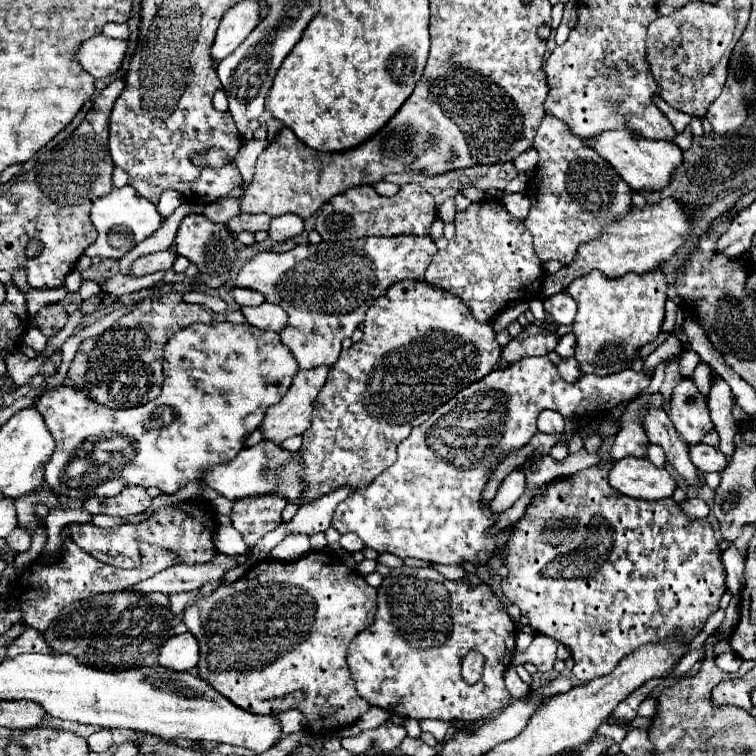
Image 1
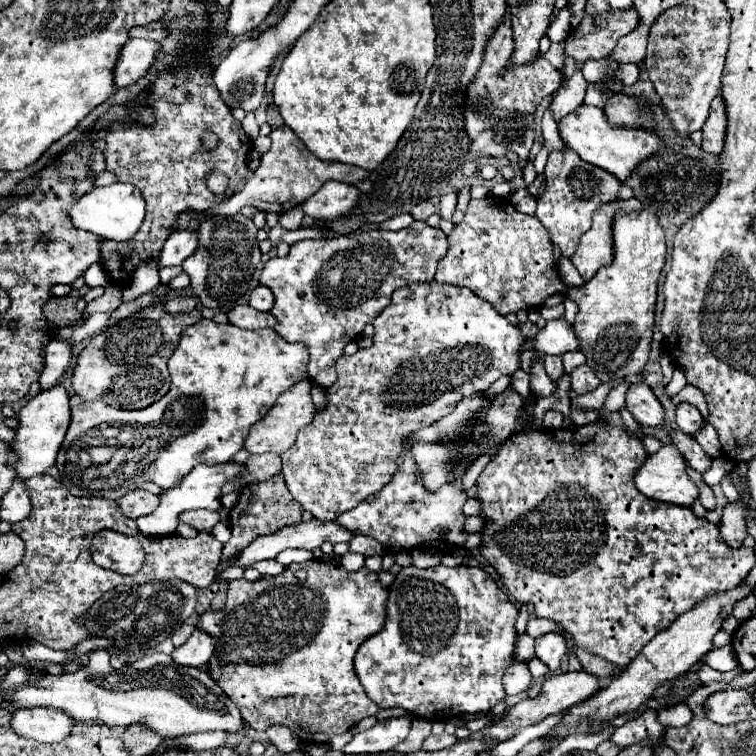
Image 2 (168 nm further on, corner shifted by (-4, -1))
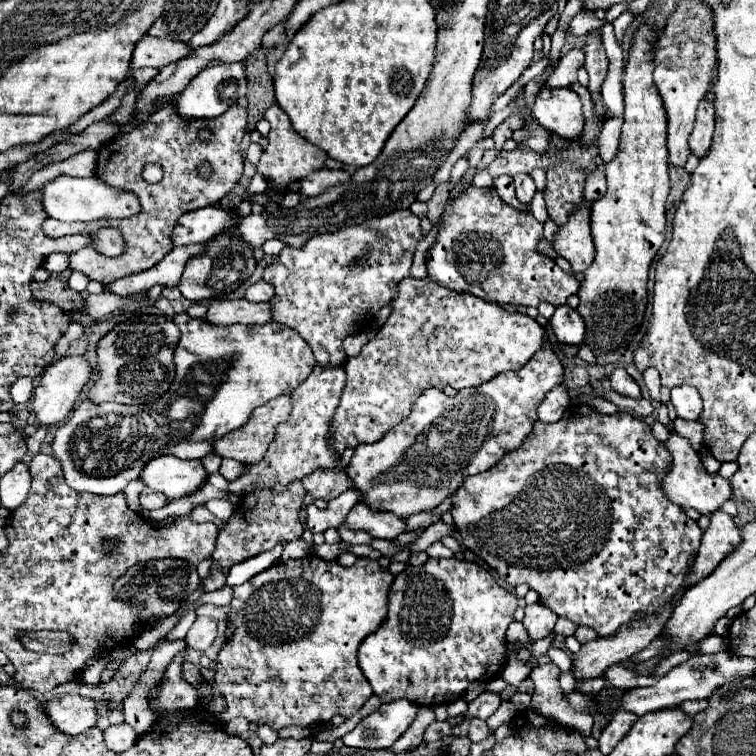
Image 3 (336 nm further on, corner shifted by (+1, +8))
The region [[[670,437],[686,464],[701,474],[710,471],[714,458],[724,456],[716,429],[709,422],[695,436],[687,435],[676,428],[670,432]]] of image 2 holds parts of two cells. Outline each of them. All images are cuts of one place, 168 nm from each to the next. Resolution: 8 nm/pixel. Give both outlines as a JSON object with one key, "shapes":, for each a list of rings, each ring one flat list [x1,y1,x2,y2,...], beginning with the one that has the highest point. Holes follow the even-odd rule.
{"shapes":[[[706,422,694,436,695,441,699,443,700,447,712,458,724,456,718,434,713,426]],[[676,428,670,432,670,437,676,449,680,451,686,460,686,464,688,463,688,465,701,474,710,471,714,458,703,451,699,443,695,441,694,436,687,435]]]}

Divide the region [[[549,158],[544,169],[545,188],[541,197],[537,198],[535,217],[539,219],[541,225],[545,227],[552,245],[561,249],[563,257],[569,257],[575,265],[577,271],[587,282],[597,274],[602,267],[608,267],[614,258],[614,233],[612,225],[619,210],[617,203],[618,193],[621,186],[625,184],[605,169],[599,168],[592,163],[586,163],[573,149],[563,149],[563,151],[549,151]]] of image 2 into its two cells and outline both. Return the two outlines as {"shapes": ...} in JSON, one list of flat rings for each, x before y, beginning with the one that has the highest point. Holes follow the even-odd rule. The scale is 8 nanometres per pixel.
{"shapes":[[[573,149,549,151,544,169,545,188,537,198,535,217,545,227,552,245,561,249,563,257,571,258,583,233,592,227,592,217,601,205,618,201,618,193,625,184,605,169,586,163]],[[607,203,601,205,592,217,592,227,583,233,571,261,577,271,587,282,597,274,602,267,608,267,614,258,614,233,612,225,618,216,619,205]]]}

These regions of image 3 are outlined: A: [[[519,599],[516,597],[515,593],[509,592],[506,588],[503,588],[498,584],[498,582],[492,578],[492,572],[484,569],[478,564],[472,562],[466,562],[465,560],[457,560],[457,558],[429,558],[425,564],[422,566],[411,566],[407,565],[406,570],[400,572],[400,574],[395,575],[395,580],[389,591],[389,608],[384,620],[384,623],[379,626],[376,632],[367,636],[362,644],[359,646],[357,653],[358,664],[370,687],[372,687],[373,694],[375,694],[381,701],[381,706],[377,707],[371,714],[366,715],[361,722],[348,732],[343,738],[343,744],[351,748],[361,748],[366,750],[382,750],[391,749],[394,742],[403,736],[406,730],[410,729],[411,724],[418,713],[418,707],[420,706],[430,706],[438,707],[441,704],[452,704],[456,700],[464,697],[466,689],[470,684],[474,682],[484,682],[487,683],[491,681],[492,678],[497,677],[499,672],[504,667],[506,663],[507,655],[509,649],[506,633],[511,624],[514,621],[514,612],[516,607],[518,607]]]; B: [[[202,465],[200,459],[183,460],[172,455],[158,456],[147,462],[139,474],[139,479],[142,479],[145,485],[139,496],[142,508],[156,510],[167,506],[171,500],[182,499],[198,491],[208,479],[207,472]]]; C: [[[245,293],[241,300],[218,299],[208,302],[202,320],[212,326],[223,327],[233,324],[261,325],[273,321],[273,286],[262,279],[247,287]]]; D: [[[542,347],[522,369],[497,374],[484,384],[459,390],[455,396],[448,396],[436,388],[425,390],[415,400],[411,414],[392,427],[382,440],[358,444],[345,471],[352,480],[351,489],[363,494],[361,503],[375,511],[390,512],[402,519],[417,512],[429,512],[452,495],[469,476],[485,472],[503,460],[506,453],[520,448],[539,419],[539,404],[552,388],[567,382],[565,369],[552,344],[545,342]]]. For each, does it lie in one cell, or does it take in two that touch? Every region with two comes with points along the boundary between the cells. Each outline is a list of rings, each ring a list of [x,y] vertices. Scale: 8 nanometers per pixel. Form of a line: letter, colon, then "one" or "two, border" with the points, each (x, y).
A: two, border (381, 703), (404, 698), (418, 706)
B: two, border (145, 487), (149, 486), (161, 491), (169, 500)
C: two, border (243, 298), (255, 302), (270, 302)
D: one

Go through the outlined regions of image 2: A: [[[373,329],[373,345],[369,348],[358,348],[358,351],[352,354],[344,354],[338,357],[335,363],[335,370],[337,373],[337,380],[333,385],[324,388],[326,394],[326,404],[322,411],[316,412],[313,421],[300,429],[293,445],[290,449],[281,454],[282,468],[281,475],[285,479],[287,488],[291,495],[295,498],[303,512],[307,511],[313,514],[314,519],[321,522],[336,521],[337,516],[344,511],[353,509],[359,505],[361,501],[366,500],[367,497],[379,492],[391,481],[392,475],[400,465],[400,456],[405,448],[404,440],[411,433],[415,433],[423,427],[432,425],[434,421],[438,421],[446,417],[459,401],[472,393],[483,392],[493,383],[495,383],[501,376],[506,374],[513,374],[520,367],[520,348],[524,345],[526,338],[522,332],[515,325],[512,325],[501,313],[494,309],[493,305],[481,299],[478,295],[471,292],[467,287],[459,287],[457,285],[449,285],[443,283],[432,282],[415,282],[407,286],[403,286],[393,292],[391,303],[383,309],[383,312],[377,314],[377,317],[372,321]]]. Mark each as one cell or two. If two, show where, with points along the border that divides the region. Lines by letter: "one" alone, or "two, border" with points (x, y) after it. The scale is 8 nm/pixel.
A: one

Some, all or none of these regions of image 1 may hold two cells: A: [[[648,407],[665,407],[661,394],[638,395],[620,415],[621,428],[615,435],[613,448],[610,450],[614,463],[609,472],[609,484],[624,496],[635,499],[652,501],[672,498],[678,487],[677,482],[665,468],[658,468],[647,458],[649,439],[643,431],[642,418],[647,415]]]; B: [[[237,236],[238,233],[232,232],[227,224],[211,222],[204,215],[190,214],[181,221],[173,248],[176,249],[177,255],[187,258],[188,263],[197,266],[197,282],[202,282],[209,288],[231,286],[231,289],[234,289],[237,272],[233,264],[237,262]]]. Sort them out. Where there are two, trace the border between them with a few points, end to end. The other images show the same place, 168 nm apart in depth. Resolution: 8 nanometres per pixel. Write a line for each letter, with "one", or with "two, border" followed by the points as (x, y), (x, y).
A: two, border (646, 457), (626, 455), (614, 461)
B: one

